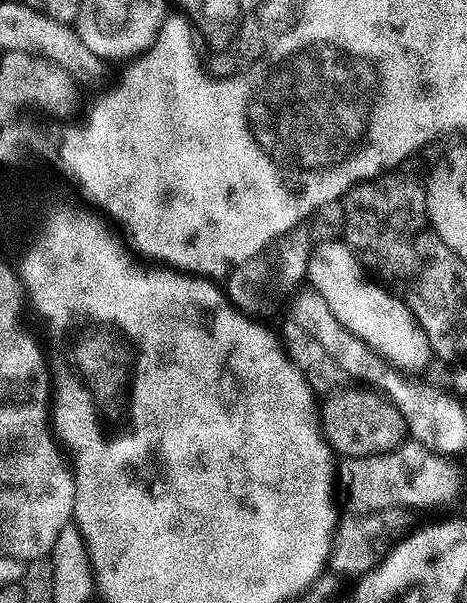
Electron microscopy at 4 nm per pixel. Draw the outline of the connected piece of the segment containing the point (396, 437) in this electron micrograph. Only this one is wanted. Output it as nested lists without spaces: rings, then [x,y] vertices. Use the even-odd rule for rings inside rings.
[[[364,386],[341,387],[325,395],[318,408],[318,429],[328,447],[340,458],[392,452],[406,440],[404,419],[388,400]]]

